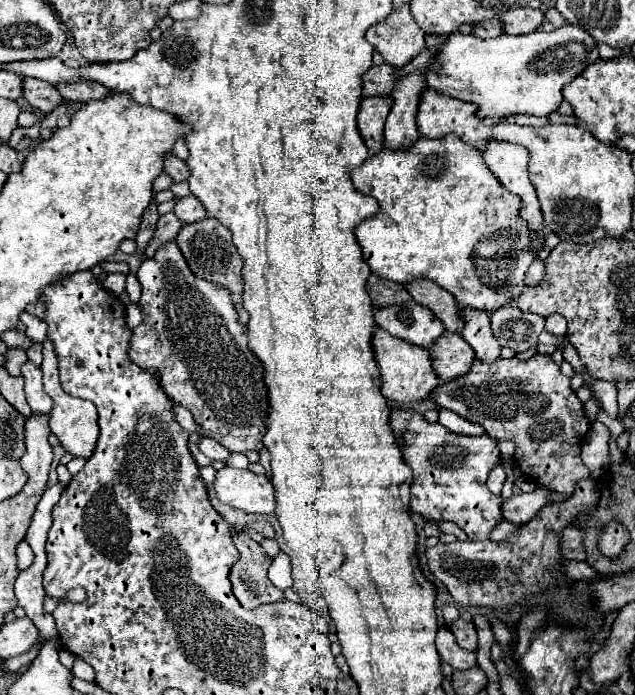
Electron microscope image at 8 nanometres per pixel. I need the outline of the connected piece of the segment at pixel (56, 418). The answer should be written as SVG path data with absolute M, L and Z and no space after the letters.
M44 340L44 362L40 368L44 372L44 392L50 394L54 400L54 408L50 414L50 430L58 436L60 446L66 452L70 452L74 458L90 458L96 448L98 434L100 434L96 406L88 400L74 398L62 390L60 380L58 380L58 360L54 360L54 346L50 344L50 340Z

